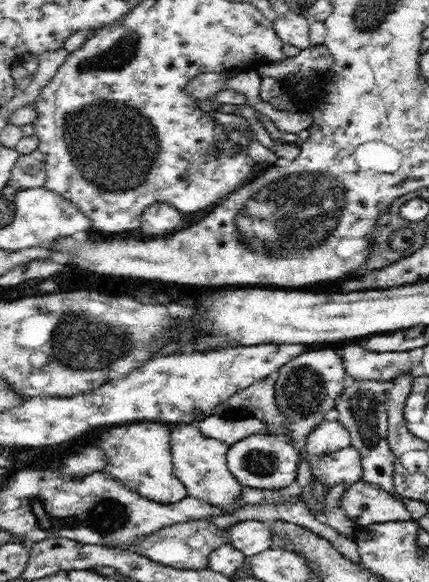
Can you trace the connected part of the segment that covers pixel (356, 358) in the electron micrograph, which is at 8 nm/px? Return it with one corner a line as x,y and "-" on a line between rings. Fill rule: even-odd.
352,344
340,352
343,365
352,381
389,382
396,374
410,370
408,351
374,352

